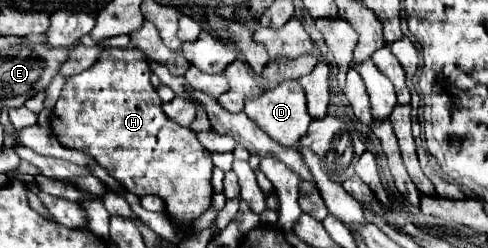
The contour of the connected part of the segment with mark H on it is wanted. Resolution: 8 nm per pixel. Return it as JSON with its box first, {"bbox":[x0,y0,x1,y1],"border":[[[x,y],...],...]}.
{"bbox":[51,48,211,228],"border":[[[105,48],[101,58],[81,74],[69,76],[61,98],[51,114],[51,128],[57,140],[67,148],[81,148],[97,160],[127,192],[135,196],[153,194],[163,198],[169,220],[181,228],[181,218],[201,216],[211,202],[211,154],[199,144],[193,130],[169,120],[161,108],[161,98],[149,80],[149,66],[141,50],[135,48]]]}

